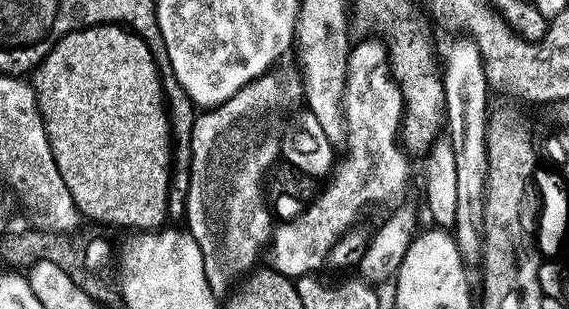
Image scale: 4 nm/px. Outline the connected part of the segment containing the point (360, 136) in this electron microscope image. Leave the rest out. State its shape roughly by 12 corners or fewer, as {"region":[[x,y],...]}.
{"region":[[355,43],[348,147],[326,189],[275,227],[275,272],[309,276],[369,204],[410,184],[388,48]]}

